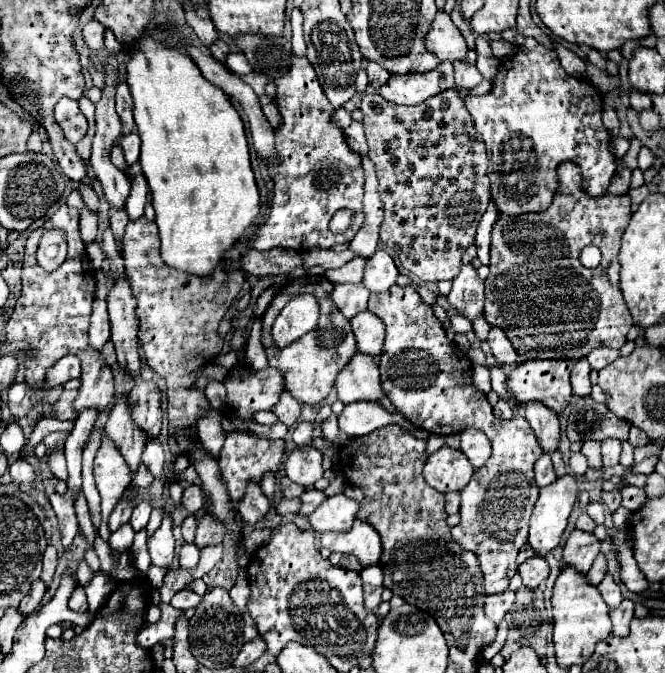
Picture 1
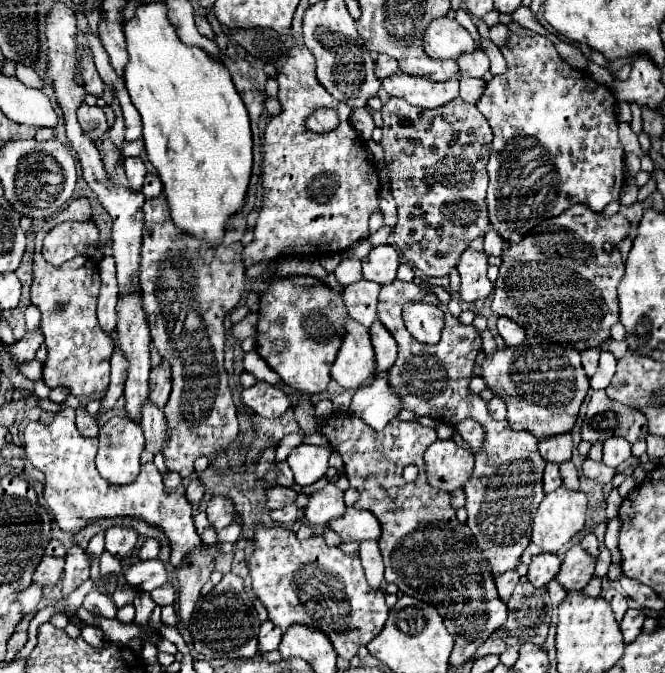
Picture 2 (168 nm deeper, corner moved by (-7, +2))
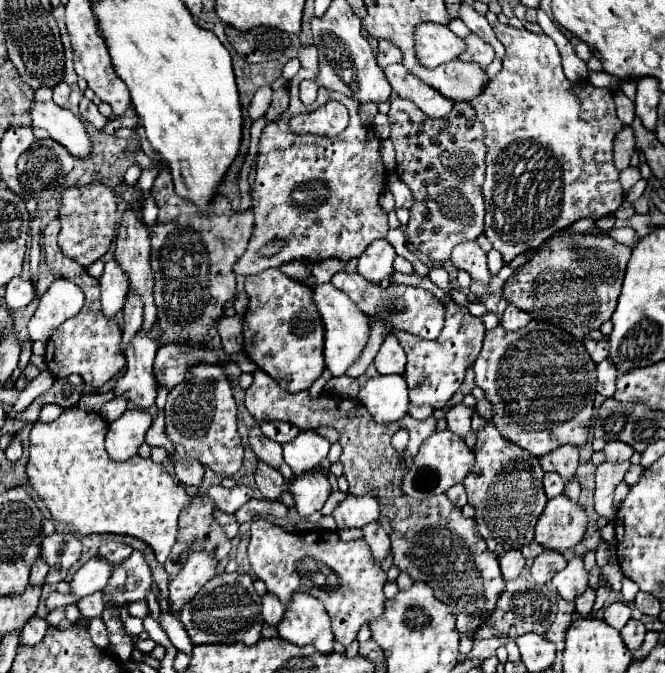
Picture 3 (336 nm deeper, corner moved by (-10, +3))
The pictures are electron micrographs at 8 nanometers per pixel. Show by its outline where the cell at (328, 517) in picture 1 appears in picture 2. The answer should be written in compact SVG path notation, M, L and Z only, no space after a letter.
M328 483L320 491L314 491L308 499L306 509L304 509L306 521L312 523L312 525L316 525L316 523L326 525L328 521L344 515L346 505L344 505L342 497L344 497L344 493L332 483Z

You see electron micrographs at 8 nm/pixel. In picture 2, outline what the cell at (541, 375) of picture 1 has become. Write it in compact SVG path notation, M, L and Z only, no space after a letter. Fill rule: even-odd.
M526 339L514 347L498 345L492 355L484 357L480 377L486 381L486 387L506 403L508 425L516 431L530 431L536 439L570 433L590 389L580 353L546 339ZM566 367L568 373L550 373Z

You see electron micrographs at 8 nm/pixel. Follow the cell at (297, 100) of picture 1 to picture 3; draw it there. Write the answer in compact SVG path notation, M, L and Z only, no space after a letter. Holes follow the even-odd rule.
M305 46L299 50L301 70L289 84L289 108L277 122L263 128L257 156L257 176L253 186L251 208L255 212L255 230L249 240L247 252L233 264L235 274L259 274L271 266L281 266L291 260L319 262L325 258L349 260L361 256L367 244L385 238L387 214L379 206L379 196L385 190L387 172L379 152L379 140L373 130L359 120L359 102L319 88L317 100L305 106L299 100L299 82L315 80L317 76L317 48ZM329 100L339 100L347 106L351 122L339 136L299 136L289 128L289 120L303 112L313 112ZM281 242L281 250L273 256L261 256L261 248Z

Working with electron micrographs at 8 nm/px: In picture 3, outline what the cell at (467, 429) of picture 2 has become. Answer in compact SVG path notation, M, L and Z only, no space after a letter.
M463 404L453 406L453 408L449 410L449 414L445 416L447 428L449 428L451 432L455 432L457 436L465 438L465 436L471 432L471 414L473 414L473 412L471 412L467 406L463 406Z

